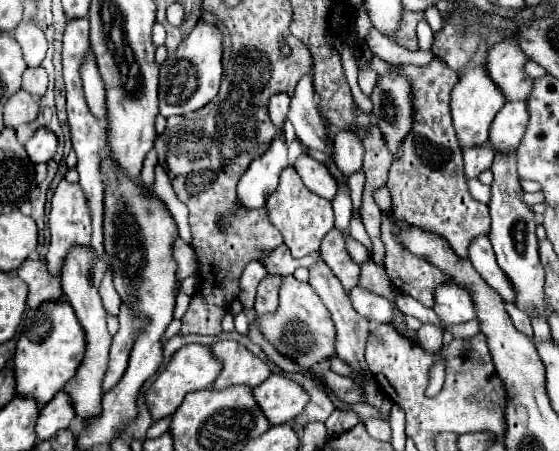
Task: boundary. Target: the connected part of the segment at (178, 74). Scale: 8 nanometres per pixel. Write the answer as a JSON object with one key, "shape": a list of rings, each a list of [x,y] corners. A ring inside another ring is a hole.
{"shape":[[[198,22],[196,28],[180,42],[174,54],[166,58],[160,66],[160,86],[158,86],[158,100],[160,100],[160,114],[164,118],[176,114],[188,114],[206,106],[220,88],[222,80],[222,34],[216,26],[208,26]]]}

